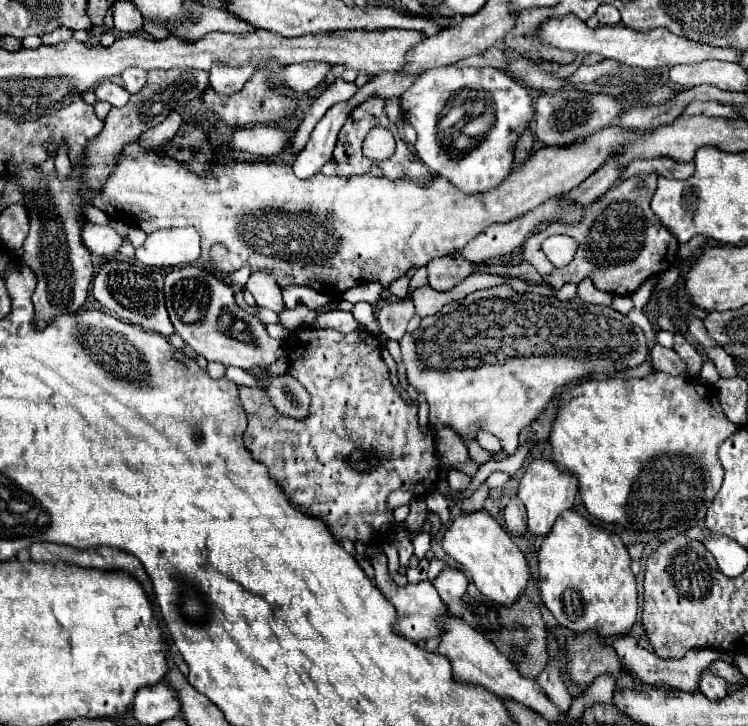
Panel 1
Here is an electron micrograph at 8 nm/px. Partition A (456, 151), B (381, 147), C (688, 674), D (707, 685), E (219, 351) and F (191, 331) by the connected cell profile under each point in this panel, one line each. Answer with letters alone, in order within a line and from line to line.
A
B
C
D
E F

